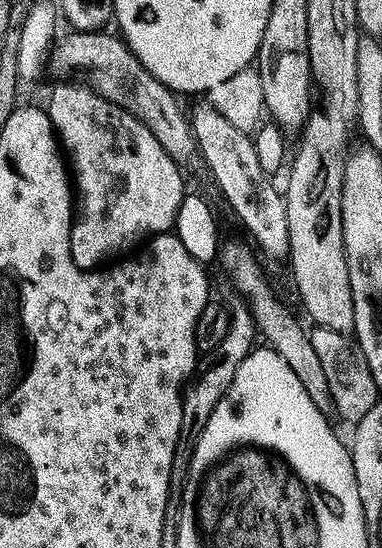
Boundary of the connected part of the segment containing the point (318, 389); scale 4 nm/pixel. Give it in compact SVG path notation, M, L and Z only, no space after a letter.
M226 242L221 244L220 262L222 261L222 267L226 270L231 285L239 291L237 294L251 311L257 327L257 334L262 339L266 338L263 339L265 346L280 357L284 357L284 361L288 361L288 369L292 369L292 373L296 373L296 378L300 380L300 385L304 385L308 397L312 397L316 409L327 413L333 412L334 402L328 393L328 377L324 374L324 368L320 366L320 357L317 355L316 349L312 349L312 341L307 328L302 328L289 309L274 296L274 291L270 288L270 283L266 280L261 265L250 252L251 246L248 243L247 245Z

